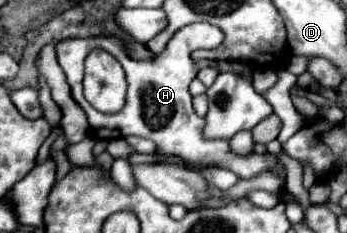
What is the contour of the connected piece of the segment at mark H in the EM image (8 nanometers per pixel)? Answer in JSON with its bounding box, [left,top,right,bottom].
[56,23,284,179]

